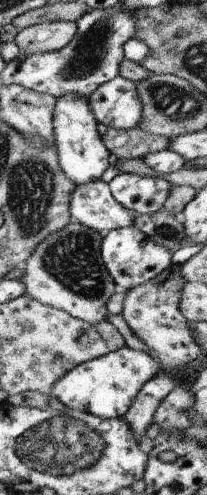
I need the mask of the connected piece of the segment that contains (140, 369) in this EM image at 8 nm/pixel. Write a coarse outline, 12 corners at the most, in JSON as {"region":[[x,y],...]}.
{"region":[[119,348],[53,382],[48,396],[119,418],[159,362]]}

